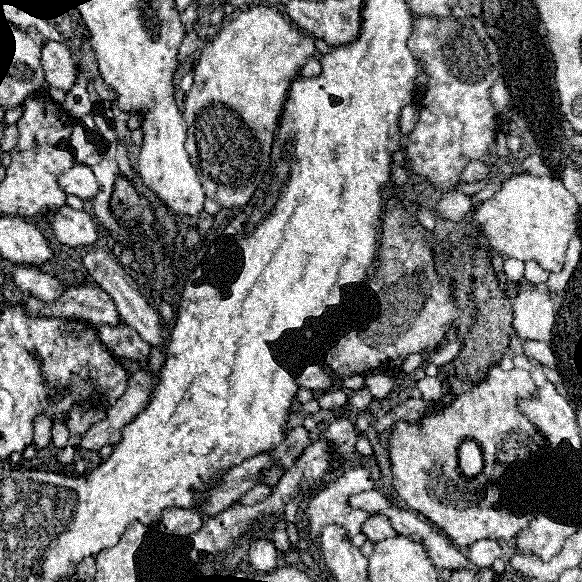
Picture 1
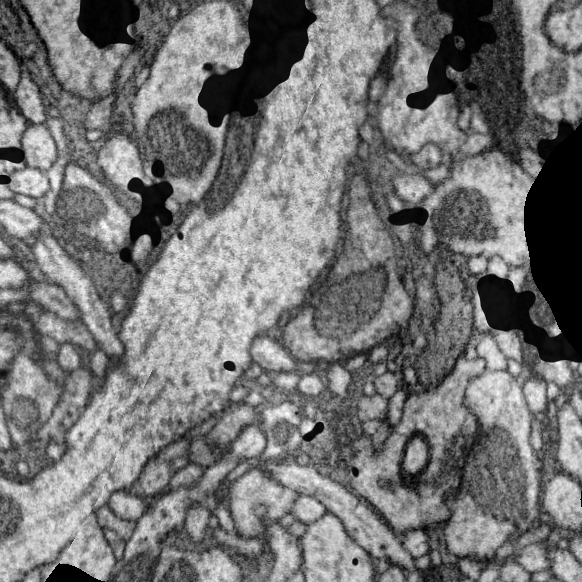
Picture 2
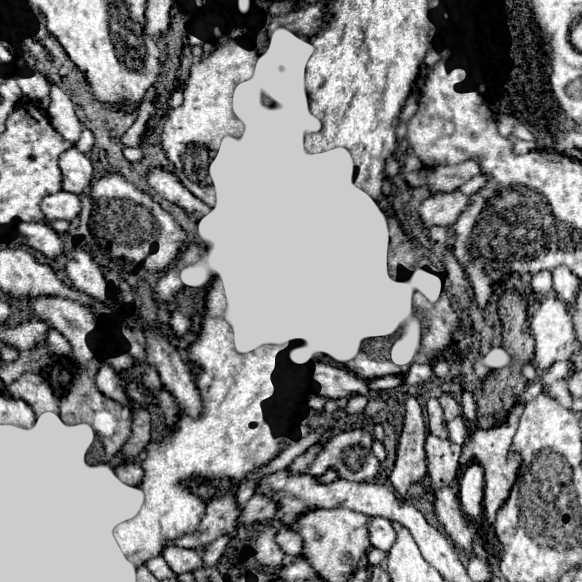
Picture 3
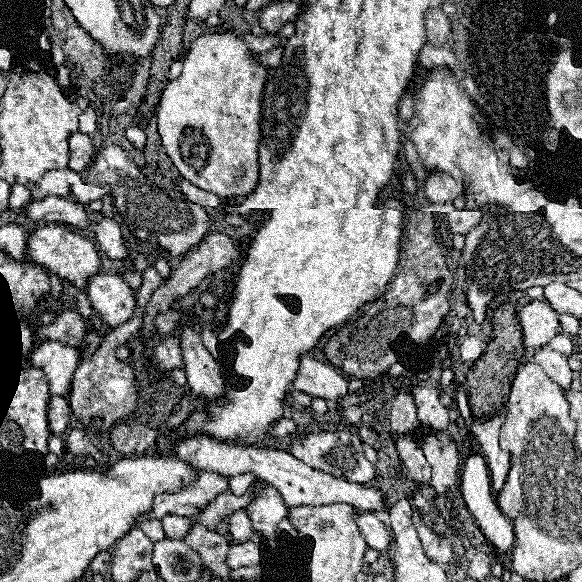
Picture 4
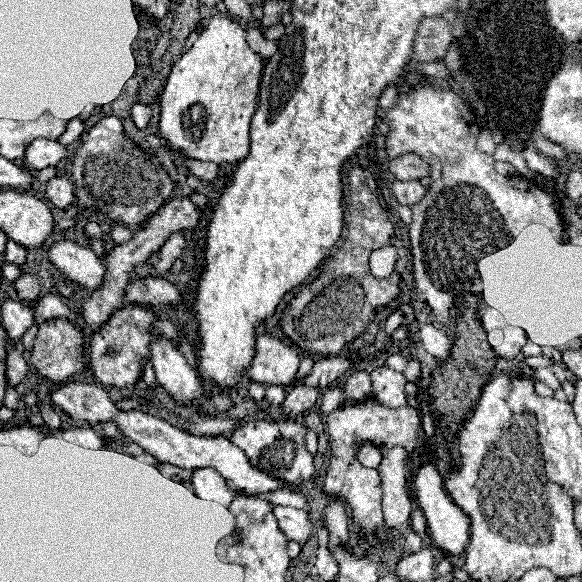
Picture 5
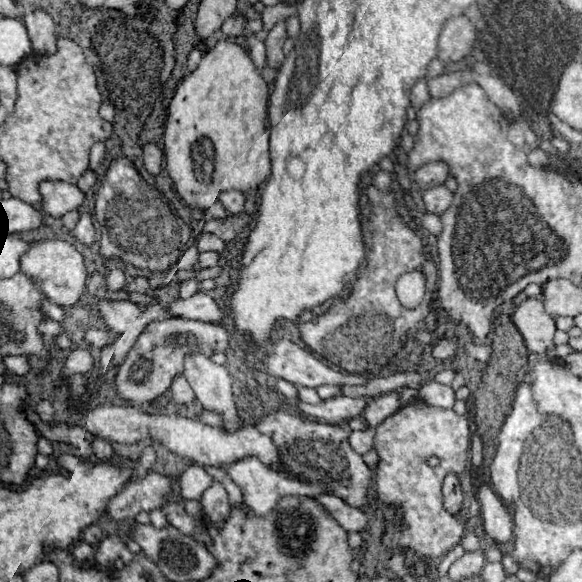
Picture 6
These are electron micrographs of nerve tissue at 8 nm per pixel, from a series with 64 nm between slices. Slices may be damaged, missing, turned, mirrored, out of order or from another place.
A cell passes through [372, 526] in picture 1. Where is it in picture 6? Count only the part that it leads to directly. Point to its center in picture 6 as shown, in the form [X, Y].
[355, 519]

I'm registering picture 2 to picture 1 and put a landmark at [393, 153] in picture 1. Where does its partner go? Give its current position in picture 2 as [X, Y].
[360, 125]

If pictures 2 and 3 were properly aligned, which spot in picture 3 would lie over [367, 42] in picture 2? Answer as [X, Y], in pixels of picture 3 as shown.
[395, 59]

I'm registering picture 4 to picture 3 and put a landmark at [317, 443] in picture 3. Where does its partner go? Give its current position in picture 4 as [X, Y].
[312, 439]

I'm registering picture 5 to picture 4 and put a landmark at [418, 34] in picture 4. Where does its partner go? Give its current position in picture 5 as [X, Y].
[408, 37]

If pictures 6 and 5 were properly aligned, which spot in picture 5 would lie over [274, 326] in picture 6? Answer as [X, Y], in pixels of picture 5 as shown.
[249, 319]

